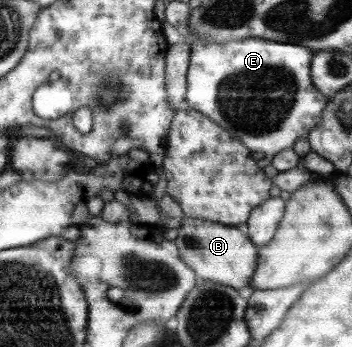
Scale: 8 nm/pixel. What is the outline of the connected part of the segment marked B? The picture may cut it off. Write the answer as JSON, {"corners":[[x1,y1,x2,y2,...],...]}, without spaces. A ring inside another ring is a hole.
{"corners":[[183,218,180,225,178,228,179,235,174,240,174,243,179,245,181,260,184,260,184,263,196,272,197,279,219,282,219,284,240,289,242,293,248,293,248,284,257,264,257,246,251,242,244,228,224,226,196,218]]}

